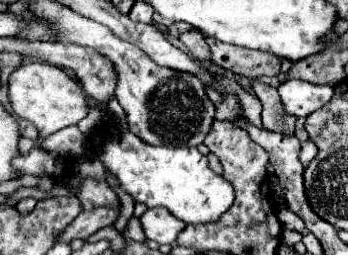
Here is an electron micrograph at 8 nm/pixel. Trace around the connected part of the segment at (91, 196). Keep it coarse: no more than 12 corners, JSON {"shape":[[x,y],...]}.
{"shape":[[85,179],[83,211],[97,207],[121,211],[119,197],[105,181]]}

